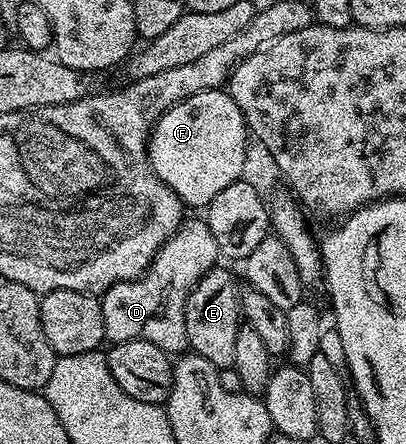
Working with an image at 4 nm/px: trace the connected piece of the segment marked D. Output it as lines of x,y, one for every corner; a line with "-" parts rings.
188,218
161,245
161,249
138,279
113,285
101,296
105,336
111,343
144,339
175,357
188,350
185,305
197,281
220,262
219,246
213,241
206,218

